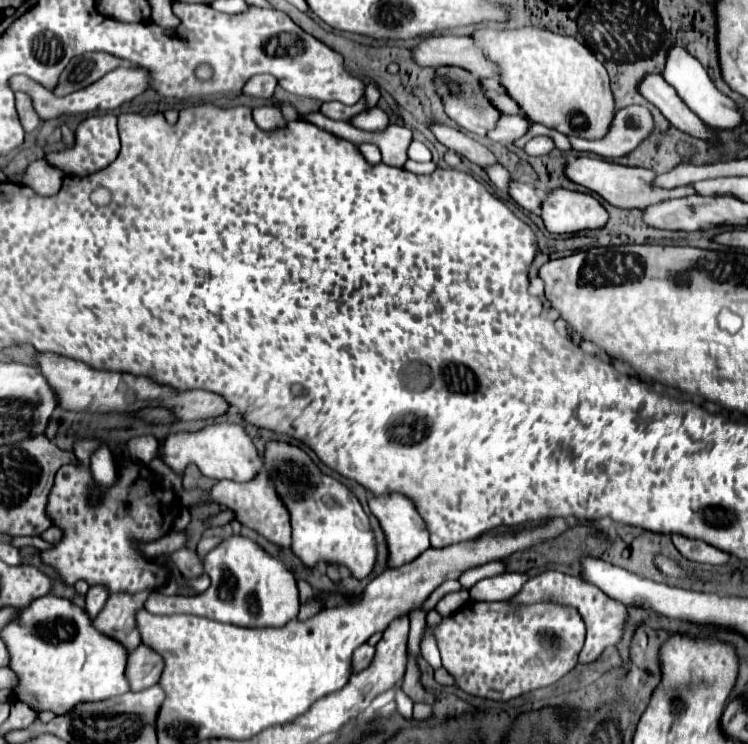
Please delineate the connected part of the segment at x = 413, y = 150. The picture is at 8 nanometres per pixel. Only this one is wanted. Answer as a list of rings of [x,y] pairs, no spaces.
[[[413,140],[413,142],[409,144],[407,156],[409,156],[411,160],[415,160],[415,162],[429,162],[429,160],[431,160],[431,150],[429,150],[425,144]]]

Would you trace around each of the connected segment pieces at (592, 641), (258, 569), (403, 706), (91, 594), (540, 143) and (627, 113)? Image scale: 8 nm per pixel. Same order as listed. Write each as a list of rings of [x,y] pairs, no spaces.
[[[547,570],[539,576],[529,578],[523,588],[509,600],[513,604],[535,604],[535,602],[555,602],[555,604],[563,604],[563,606],[573,606],[579,608],[581,618],[585,622],[586,638],[583,650],[579,653],[579,664],[591,664],[599,658],[599,654],[607,648],[607,646],[615,646],[619,644],[619,640],[623,638],[623,630],[625,630],[625,622],[627,622],[627,608],[623,604],[619,604],[617,600],[611,600],[605,592],[601,592],[599,588],[585,584],[581,578],[557,572],[557,570]]]
[[[229,536],[209,552],[205,572],[211,578],[207,592],[195,596],[163,596],[153,592],[145,610],[157,616],[195,614],[235,626],[283,626],[299,612],[299,590],[287,564],[245,536]]]
[[[401,684],[395,686],[395,702],[399,702],[399,714],[403,714],[405,718],[411,718],[411,710],[413,710],[413,700],[401,690]]]
[[[91,586],[91,588],[89,588],[85,610],[89,612],[89,616],[91,616],[91,618],[95,618],[95,616],[99,614],[99,610],[105,606],[107,598],[109,598],[107,586]]]
[[[535,136],[535,138],[531,138],[527,144],[525,144],[525,152],[529,154],[529,156],[543,156],[543,154],[549,154],[551,150],[553,150],[553,140],[551,138],[547,138],[547,136]]]
[[[627,106],[617,112],[609,132],[599,140],[567,136],[573,150],[595,152],[603,158],[619,158],[629,154],[653,130],[651,112],[645,106]]]

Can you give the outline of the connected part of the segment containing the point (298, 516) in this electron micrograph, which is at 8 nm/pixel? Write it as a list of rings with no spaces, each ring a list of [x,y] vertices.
[[[269,440],[261,454],[269,470],[269,484],[285,504],[293,528],[293,552],[307,564],[337,562],[347,566],[355,578],[365,578],[377,562],[377,542],[369,518],[355,494],[339,480],[323,474],[311,456],[299,446]]]

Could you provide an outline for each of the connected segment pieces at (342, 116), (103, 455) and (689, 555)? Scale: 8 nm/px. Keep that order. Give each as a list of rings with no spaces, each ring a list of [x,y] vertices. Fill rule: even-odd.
[[[365,96],[354,106],[346,106],[338,101],[325,102],[320,107],[320,112],[325,116],[337,120],[346,121],[365,109]]]
[[[99,446],[99,452],[95,452],[95,456],[91,456],[91,474],[93,474],[93,480],[101,486],[111,488],[115,484],[117,464],[107,446]]]
[[[673,534],[673,544],[687,560],[701,562],[701,564],[715,564],[717,566],[717,564],[727,564],[731,558],[727,552],[713,548],[711,544],[707,544],[703,540],[687,538],[681,534]]]

